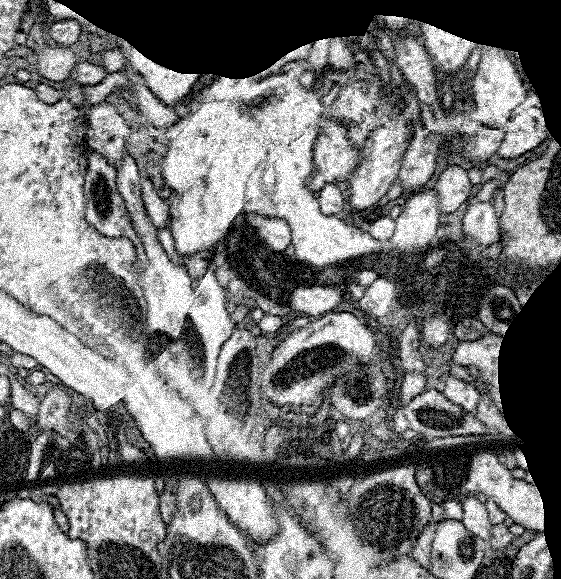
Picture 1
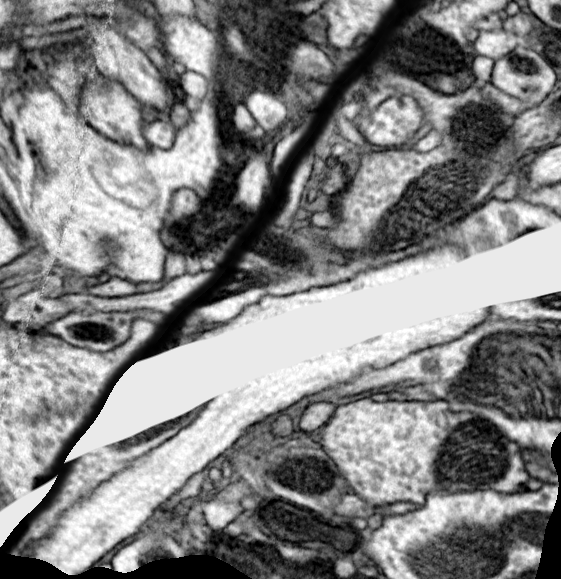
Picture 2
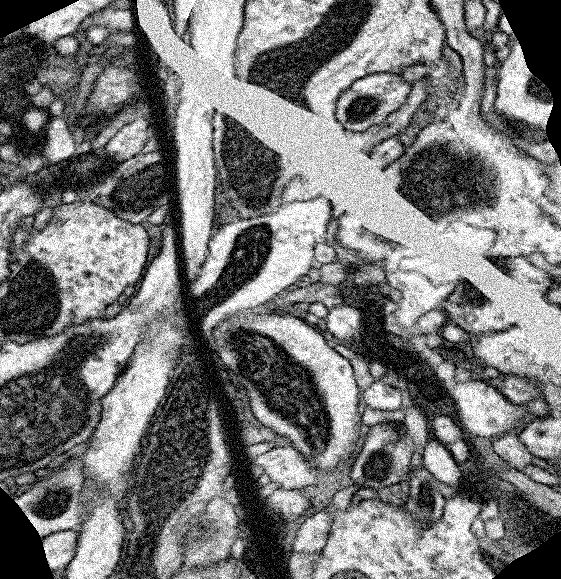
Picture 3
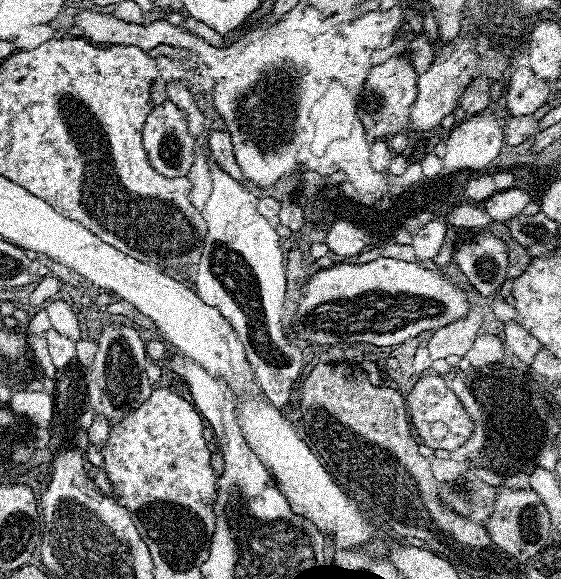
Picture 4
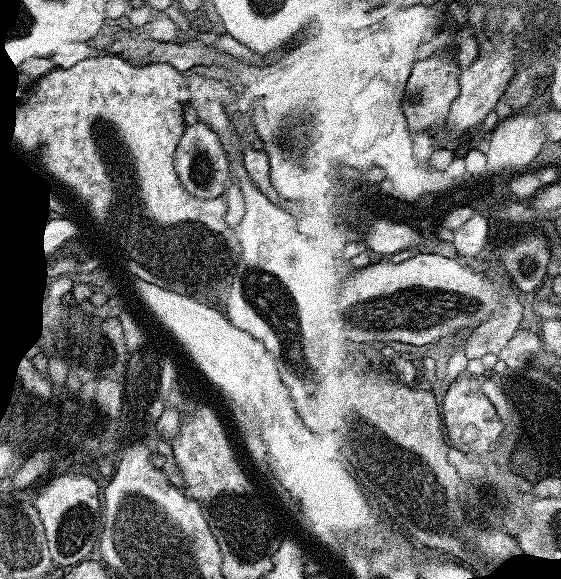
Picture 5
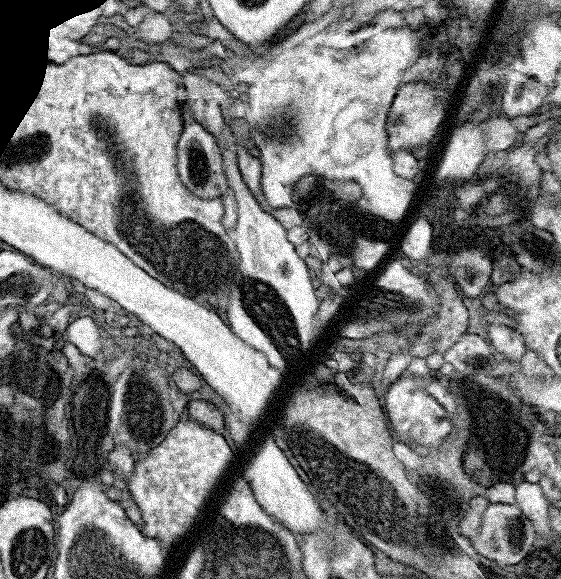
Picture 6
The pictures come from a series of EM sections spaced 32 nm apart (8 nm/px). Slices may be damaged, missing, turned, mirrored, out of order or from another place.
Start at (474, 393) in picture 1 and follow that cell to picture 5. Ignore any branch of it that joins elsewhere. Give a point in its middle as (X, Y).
(559, 338)

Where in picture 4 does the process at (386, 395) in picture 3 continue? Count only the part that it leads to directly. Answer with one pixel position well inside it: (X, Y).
(428, 243)

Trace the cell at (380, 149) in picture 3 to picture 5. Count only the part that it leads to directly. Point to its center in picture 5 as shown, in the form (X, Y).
(257, 165)

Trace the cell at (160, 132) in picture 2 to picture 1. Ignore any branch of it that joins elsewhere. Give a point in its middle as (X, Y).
(331, 199)

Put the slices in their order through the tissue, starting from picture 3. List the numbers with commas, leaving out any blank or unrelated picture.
3, 4, 5, 6, 2, 1

